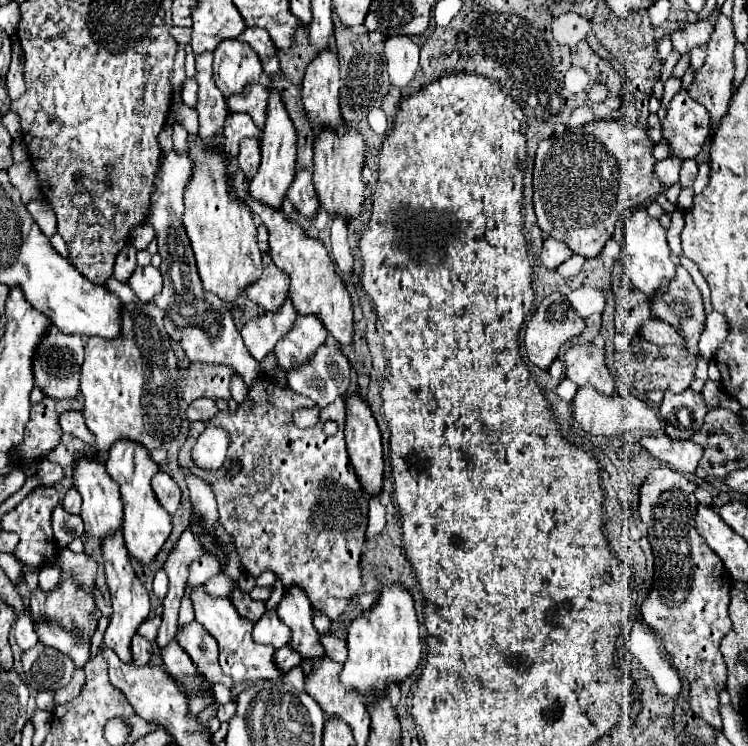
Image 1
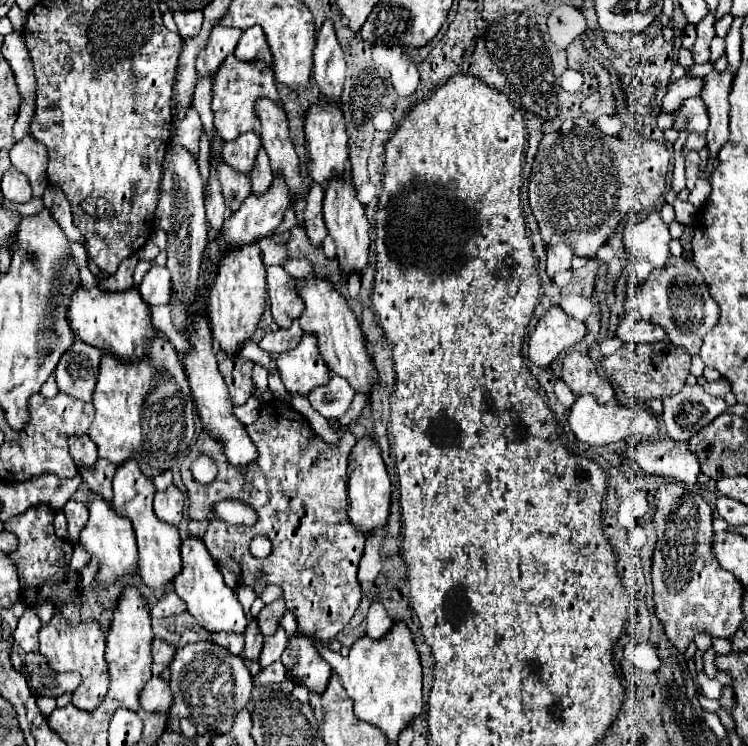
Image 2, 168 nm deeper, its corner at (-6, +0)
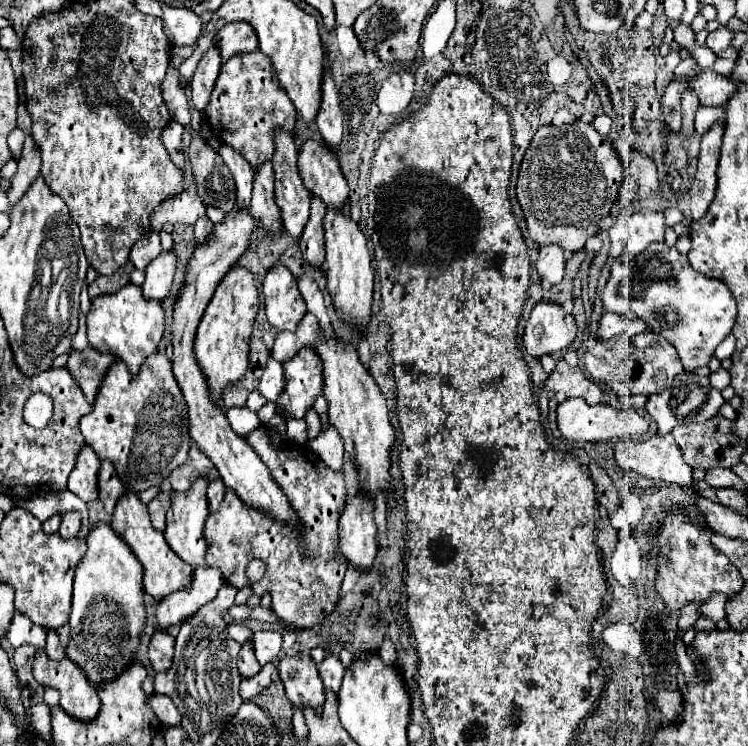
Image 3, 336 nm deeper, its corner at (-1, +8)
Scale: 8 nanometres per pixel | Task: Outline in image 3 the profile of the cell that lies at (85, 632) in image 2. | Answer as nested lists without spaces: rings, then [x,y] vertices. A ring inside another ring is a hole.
[[[39,652],[33,662],[33,676],[45,688],[59,690],[59,706],[81,722],[91,722],[99,714],[101,702],[85,674],[65,656],[61,662],[51,662],[45,652]]]

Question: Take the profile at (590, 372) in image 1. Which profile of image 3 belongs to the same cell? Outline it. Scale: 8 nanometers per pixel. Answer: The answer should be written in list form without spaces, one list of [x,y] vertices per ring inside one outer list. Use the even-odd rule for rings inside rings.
[[[565,360],[557,362],[557,368],[545,380],[545,388],[549,392],[565,392],[569,398],[579,396],[589,406],[599,404],[601,398],[603,398],[603,390],[595,382],[587,380],[583,376],[583,372],[579,370],[579,366],[571,368]]]

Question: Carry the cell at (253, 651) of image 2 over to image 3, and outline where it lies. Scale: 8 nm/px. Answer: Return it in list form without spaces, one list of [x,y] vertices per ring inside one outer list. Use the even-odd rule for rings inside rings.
[[[247,642],[243,644],[241,652],[239,652],[239,660],[237,660],[237,668],[239,668],[239,674],[241,678],[247,678],[247,676],[255,676],[255,672],[259,672],[259,662],[255,660],[255,654],[253,654],[253,646]]]

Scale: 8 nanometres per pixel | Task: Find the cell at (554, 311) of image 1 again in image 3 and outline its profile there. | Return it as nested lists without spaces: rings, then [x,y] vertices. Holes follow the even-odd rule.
[[[539,302],[529,314],[523,346],[527,354],[541,358],[565,350],[575,340],[575,334],[577,326],[571,314],[565,314],[555,302]]]

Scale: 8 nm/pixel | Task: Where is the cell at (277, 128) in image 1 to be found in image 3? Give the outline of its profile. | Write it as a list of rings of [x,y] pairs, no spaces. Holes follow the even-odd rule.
[[[237,210],[235,214],[229,214],[221,224],[215,226],[215,232],[207,244],[199,244],[189,268],[187,268],[187,280],[183,286],[183,292],[179,300],[175,302],[175,322],[173,322],[173,374],[177,378],[177,384],[185,396],[187,410],[189,410],[189,434],[193,442],[209,456],[213,466],[217,468],[221,480],[227,488],[235,490],[239,500],[247,504],[249,508],[255,508],[259,512],[269,514],[273,520],[283,522],[291,528],[299,526],[299,516],[291,508],[287,496],[283,490],[273,482],[267,466],[259,460],[259,456],[253,452],[253,448],[247,444],[245,438],[237,436],[229,422],[227,414],[221,410],[219,404],[211,404],[209,392],[207,392],[207,380],[203,378],[203,372],[193,356],[193,340],[199,326],[199,320],[219,286],[221,278],[231,270],[231,266],[237,262],[237,258],[245,252],[249,246],[249,238],[257,228],[257,220],[247,210]]]

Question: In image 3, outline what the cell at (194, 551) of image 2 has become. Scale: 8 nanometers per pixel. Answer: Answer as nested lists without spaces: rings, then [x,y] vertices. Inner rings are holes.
[[[207,476],[197,478],[191,488],[187,492],[171,492],[171,508],[167,512],[167,528],[165,528],[165,540],[167,544],[173,548],[173,552],[183,558],[185,562],[193,564],[193,566],[207,566],[205,562],[205,552],[207,552],[207,542],[203,538],[203,524],[205,518],[209,514],[209,506],[207,506],[207,486],[209,480]]]

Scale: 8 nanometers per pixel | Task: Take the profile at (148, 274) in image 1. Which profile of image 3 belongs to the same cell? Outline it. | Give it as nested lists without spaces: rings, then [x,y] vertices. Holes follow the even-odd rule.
[[[165,250],[147,266],[145,284],[143,284],[143,296],[147,300],[163,300],[171,294],[177,260],[179,258],[175,250]]]

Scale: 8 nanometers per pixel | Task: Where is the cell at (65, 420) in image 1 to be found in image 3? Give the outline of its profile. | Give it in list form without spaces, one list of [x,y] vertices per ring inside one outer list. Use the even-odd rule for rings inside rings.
[[[85,446],[77,458],[77,464],[69,476],[69,490],[79,496],[83,502],[93,502],[99,498],[97,490],[97,474],[99,474],[99,460],[95,452]]]

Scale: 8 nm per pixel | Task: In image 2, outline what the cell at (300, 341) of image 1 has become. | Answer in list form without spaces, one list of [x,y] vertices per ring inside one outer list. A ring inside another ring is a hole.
[[[304,332],[294,350],[282,352],[276,364],[288,392],[308,394],[312,388],[330,380],[328,364],[320,360],[320,348],[316,348],[316,336],[308,336],[308,332]]]

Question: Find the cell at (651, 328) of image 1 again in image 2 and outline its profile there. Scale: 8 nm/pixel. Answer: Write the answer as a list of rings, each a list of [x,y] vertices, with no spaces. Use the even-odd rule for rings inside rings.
[[[626,316],[618,330],[616,330],[616,336],[622,340],[622,342],[628,342],[628,344],[640,344],[640,342],[660,342],[660,340],[666,340],[666,332],[664,328],[652,324],[652,322],[644,322],[644,320],[630,320],[630,316]]]

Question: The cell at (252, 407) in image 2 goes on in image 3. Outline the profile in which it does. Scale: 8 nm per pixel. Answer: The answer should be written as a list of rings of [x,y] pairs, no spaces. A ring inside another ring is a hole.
[[[246,406],[230,408],[227,411],[227,418],[235,434],[239,434],[241,438],[245,438],[249,432],[253,432],[261,426],[259,416],[255,412],[251,412]]]

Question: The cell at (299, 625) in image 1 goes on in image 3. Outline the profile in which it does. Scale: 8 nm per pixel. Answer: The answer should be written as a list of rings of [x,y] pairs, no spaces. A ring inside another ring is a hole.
[[[309,654],[283,656],[279,660],[279,676],[285,684],[285,694],[291,706],[303,710],[313,708],[315,712],[323,708],[325,688],[317,672],[317,664]]]

